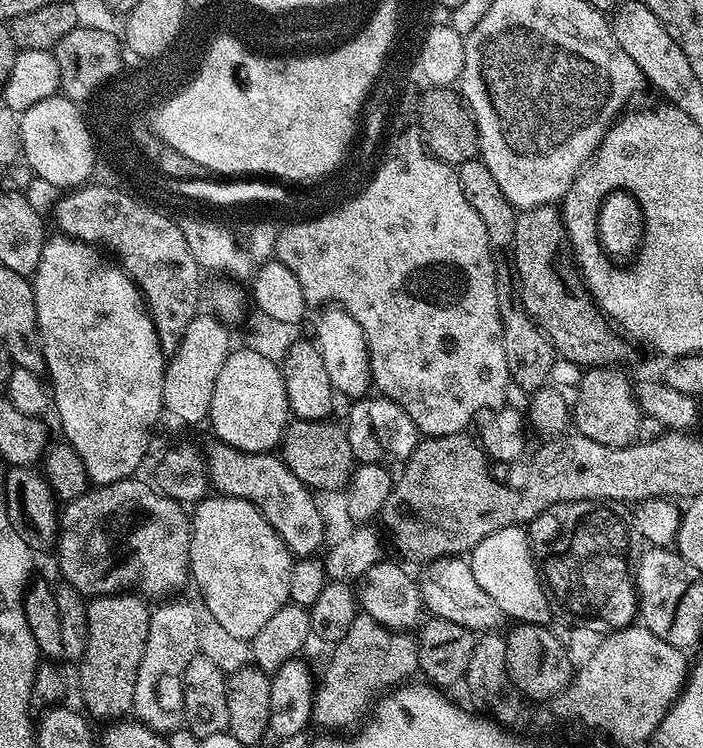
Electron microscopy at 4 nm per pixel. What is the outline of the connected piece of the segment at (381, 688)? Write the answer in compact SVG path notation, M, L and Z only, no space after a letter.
M358 614L354 618L354 626L350 626L350 634L334 645L324 673L318 676L311 723L324 728L320 730L355 729L369 715L378 698L403 685L411 677L408 675L419 669L417 645L415 635L407 631L393 632L374 622L374 618Z

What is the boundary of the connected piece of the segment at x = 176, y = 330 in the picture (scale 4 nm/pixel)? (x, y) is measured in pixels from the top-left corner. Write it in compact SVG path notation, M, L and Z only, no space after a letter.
M89 182L71 189L67 194L59 197L54 207L56 224L60 227L57 229L71 240L80 240L84 244L99 246L105 253L113 252L113 254L108 254L111 254L115 263L128 273L140 293L143 294L144 306L154 322L154 330L158 334L162 350L165 354L171 354L182 342L186 334L186 326L190 326L190 322L198 314L199 308L196 307L202 304L202 288L200 292L202 270L198 262L194 262L194 254L190 254L190 246L186 246L186 238L182 238L182 230L175 219L172 221L170 217L155 212L151 208L151 203L117 196L117 193L103 182Z

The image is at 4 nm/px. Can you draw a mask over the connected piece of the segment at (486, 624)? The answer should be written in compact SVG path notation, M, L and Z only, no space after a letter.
M444 556L442 559L429 561L421 569L421 576L418 576L418 583L420 586L420 596L423 598L425 609L433 616L440 619L446 619L455 624L460 624L466 629L473 632L495 631L504 620L504 615L500 607L494 602L486 590L483 590L478 585L478 580L474 578L471 563L463 557Z

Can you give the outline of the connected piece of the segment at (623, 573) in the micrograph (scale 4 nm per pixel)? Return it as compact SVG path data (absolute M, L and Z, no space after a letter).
M575 500L562 502L542 510L538 518L527 525L532 558L542 577L542 583L555 611L569 616L580 628L607 634L631 625L638 616L638 597L634 579L634 516L624 502L607 500Z

